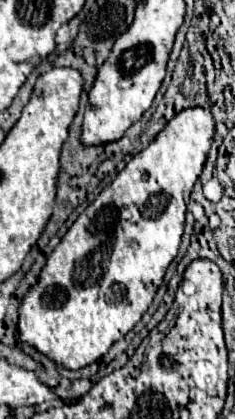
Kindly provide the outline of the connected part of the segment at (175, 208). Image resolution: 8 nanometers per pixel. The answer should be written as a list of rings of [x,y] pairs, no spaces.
[[[187,108],[169,120],[145,150],[129,160],[115,180],[101,190],[83,214],[79,214],[61,242],[47,256],[37,282],[21,298],[17,340],[35,346],[37,352],[67,370],[79,370],[97,362],[113,342],[133,330],[153,302],[167,266],[177,256],[185,224],[185,204],[203,170],[213,134],[215,124],[211,112],[205,108]]]

